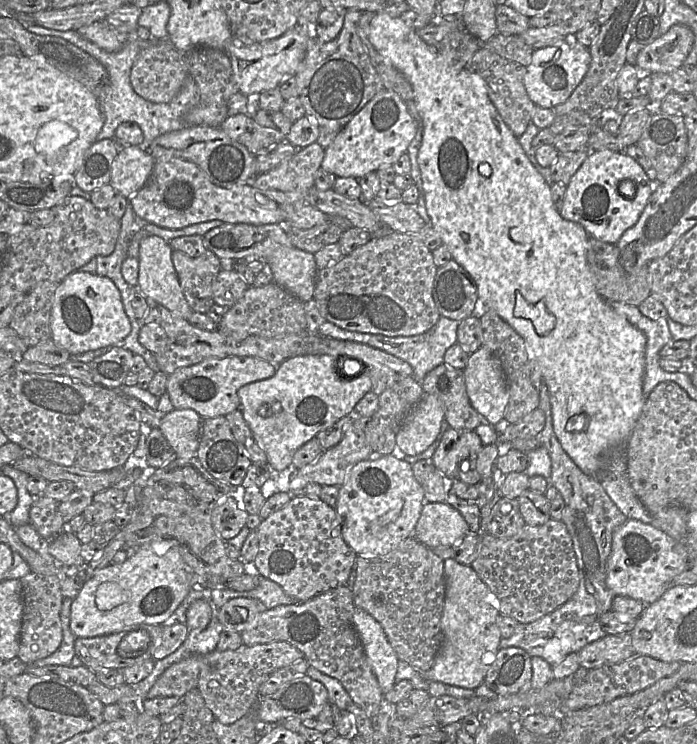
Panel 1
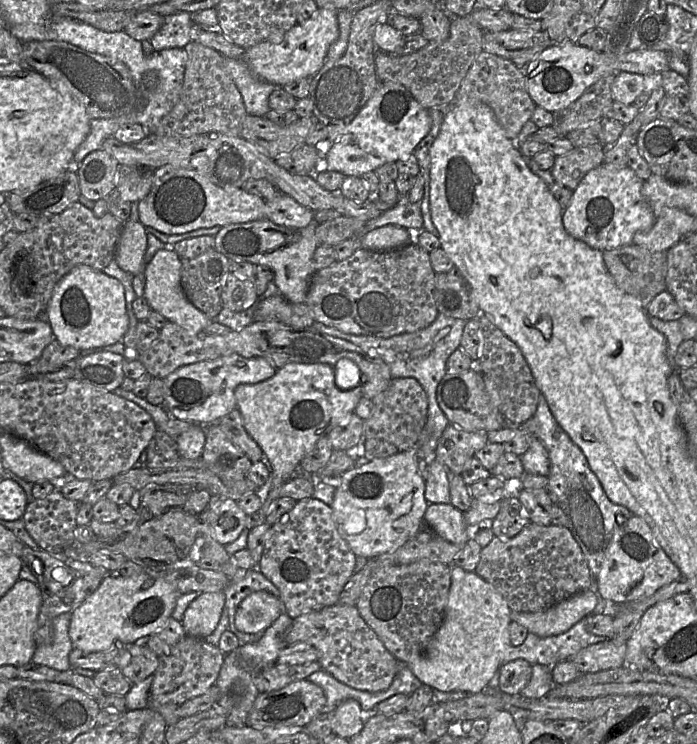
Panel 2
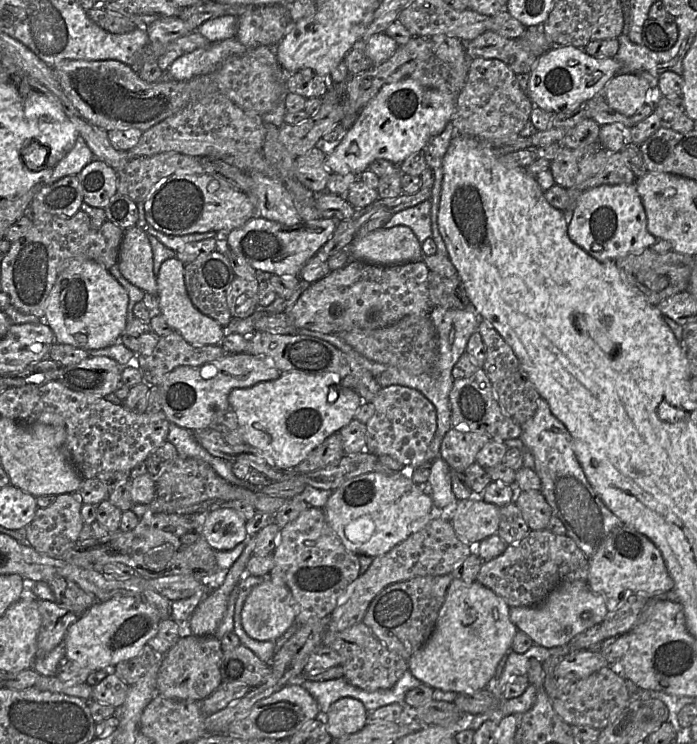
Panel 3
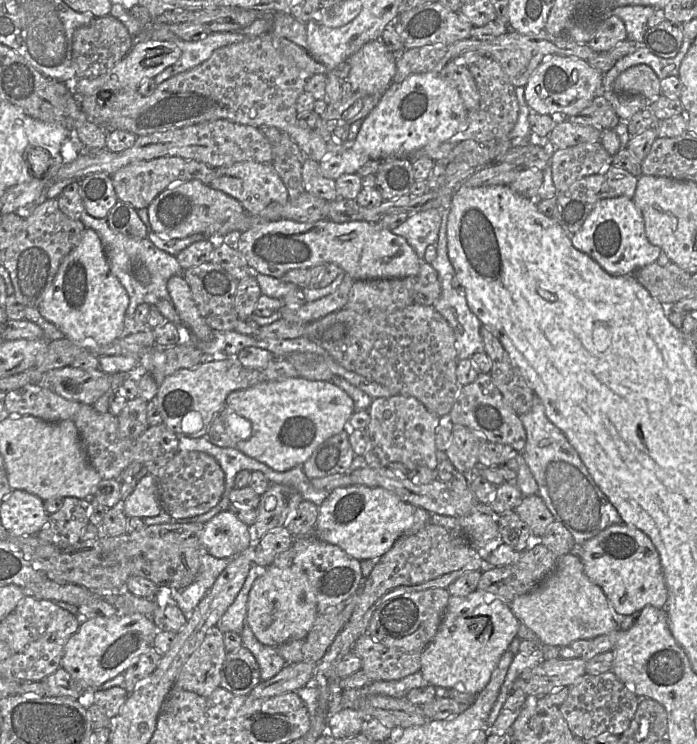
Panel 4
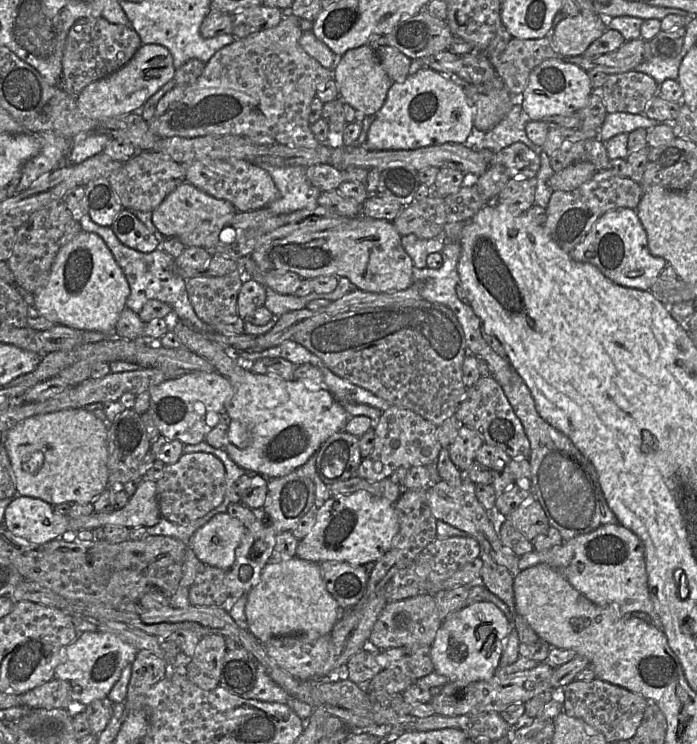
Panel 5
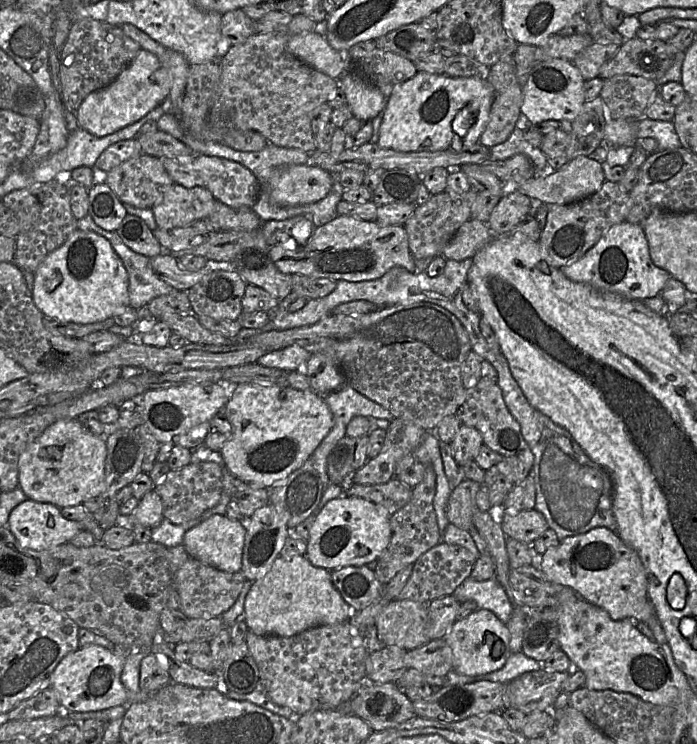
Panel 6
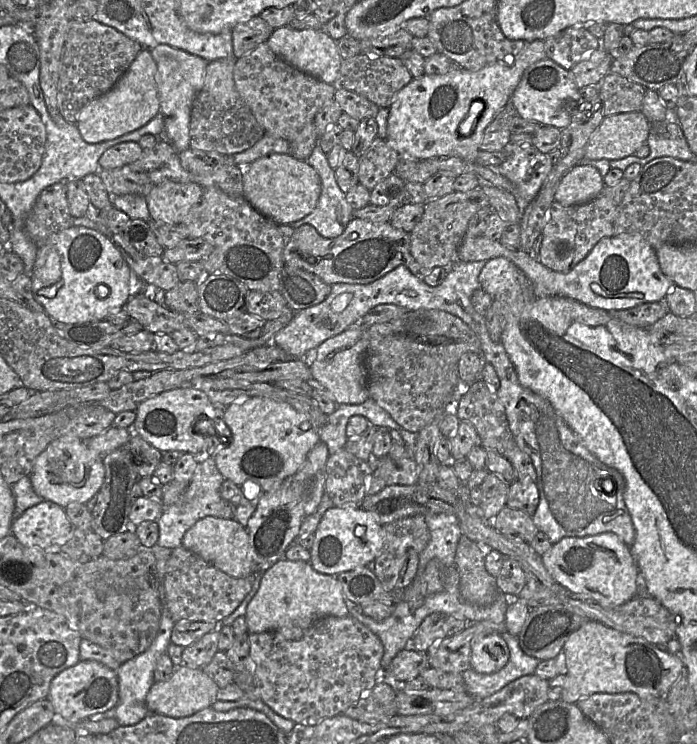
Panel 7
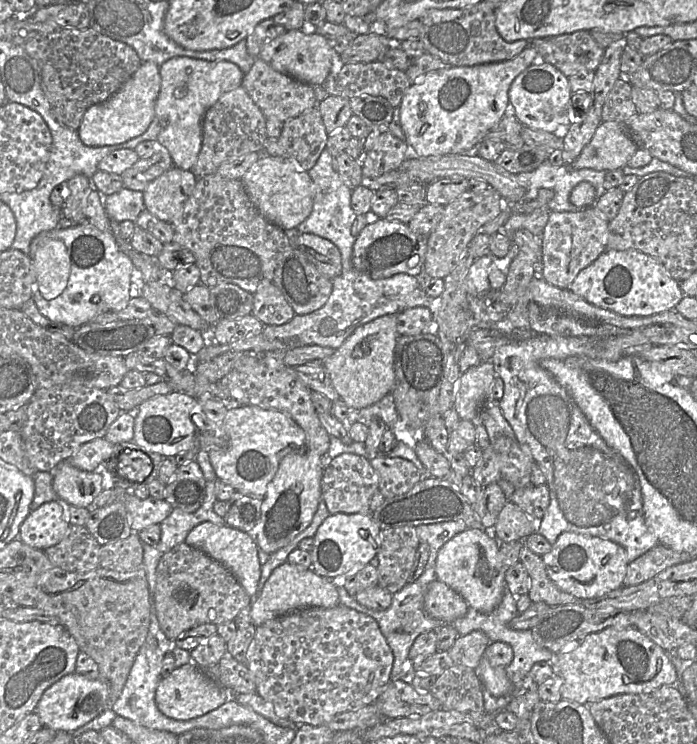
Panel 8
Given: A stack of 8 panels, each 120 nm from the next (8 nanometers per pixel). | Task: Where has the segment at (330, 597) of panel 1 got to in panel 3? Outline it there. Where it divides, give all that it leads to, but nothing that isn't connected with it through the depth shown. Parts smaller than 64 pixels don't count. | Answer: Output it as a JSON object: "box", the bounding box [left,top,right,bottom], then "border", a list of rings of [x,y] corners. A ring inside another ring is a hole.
{"box":[323,622,409,692],"border":[[[363,622],[341,632],[327,630],[323,645],[331,647],[341,657],[343,677],[353,686],[366,692],[393,687],[409,669],[408,660],[391,652]]]}

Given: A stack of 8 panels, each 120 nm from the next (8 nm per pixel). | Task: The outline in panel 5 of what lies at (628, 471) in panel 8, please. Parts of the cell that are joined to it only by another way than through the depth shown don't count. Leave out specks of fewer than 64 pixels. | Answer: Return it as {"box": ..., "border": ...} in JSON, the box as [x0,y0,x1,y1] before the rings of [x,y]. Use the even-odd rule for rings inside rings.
{"box":[485,357,619,541],"border":[[[507,357],[485,361],[492,369],[492,376],[502,387],[530,441],[531,494],[541,504],[549,525],[560,532],[564,541],[568,541],[579,535],[590,533],[602,525],[619,523],[606,502],[593,464],[579,451],[569,437],[555,429],[540,416],[529,388]]]}

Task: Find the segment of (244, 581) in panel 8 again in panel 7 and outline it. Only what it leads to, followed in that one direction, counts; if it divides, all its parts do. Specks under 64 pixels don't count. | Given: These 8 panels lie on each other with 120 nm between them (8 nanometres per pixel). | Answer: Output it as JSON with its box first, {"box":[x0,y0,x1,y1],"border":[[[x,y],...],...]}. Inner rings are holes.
{"box":[182,516,254,578],"border":[[[208,516],[199,520],[185,532],[182,546],[232,577],[245,578],[253,572],[254,562],[250,557],[248,531],[234,519]]]}

